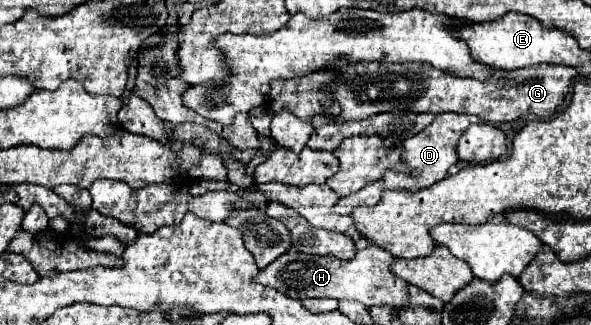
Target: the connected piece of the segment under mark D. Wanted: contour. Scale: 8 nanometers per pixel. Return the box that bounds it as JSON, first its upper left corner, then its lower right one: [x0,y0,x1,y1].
[332,112,480,216]

